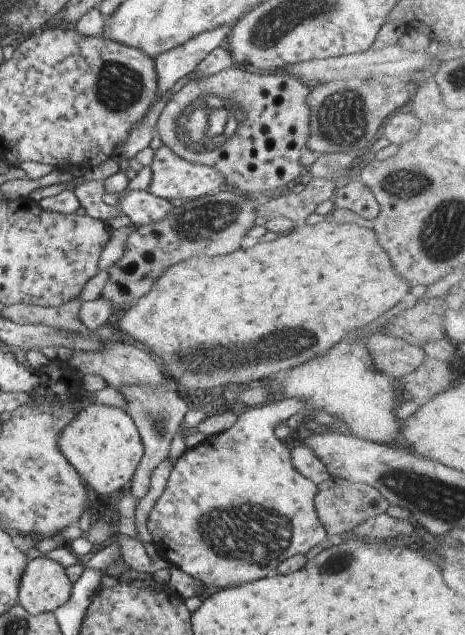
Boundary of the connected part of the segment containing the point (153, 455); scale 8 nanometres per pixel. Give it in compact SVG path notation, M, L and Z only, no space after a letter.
M174 382L170 385L156 385L147 387L146 385L133 384L124 385L117 388L120 396L123 396L127 405L122 409L134 423L137 428L141 444L143 446L143 455L134 471L131 482L128 484L128 492L136 496L137 501L148 492L148 480L150 473L164 458L169 456L169 448L173 436L179 430L182 417L186 414L188 408L182 400L182 395L176 393L177 386Z

